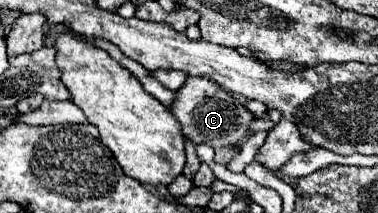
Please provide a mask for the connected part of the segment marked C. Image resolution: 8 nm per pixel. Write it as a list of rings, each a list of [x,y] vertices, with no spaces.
[[[187,78],[185,86],[177,90],[177,98],[173,102],[171,112],[179,118],[183,126],[183,134],[191,138],[195,144],[209,144],[213,148],[223,148],[227,144],[239,142],[247,134],[247,126],[253,120],[253,114],[235,100],[233,94],[215,86],[211,78]]]

